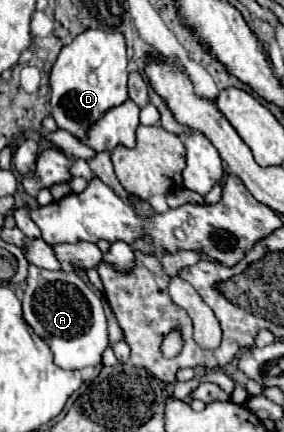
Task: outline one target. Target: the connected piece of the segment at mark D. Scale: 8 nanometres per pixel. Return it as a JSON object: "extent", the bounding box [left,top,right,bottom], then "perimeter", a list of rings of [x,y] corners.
{"extent":[50,30,128,140],"perimeter":[[[86,30],[66,44],[50,72],[50,116],[56,120],[56,126],[84,140],[96,120],[128,100],[126,64],[126,44],[120,32]]]}

